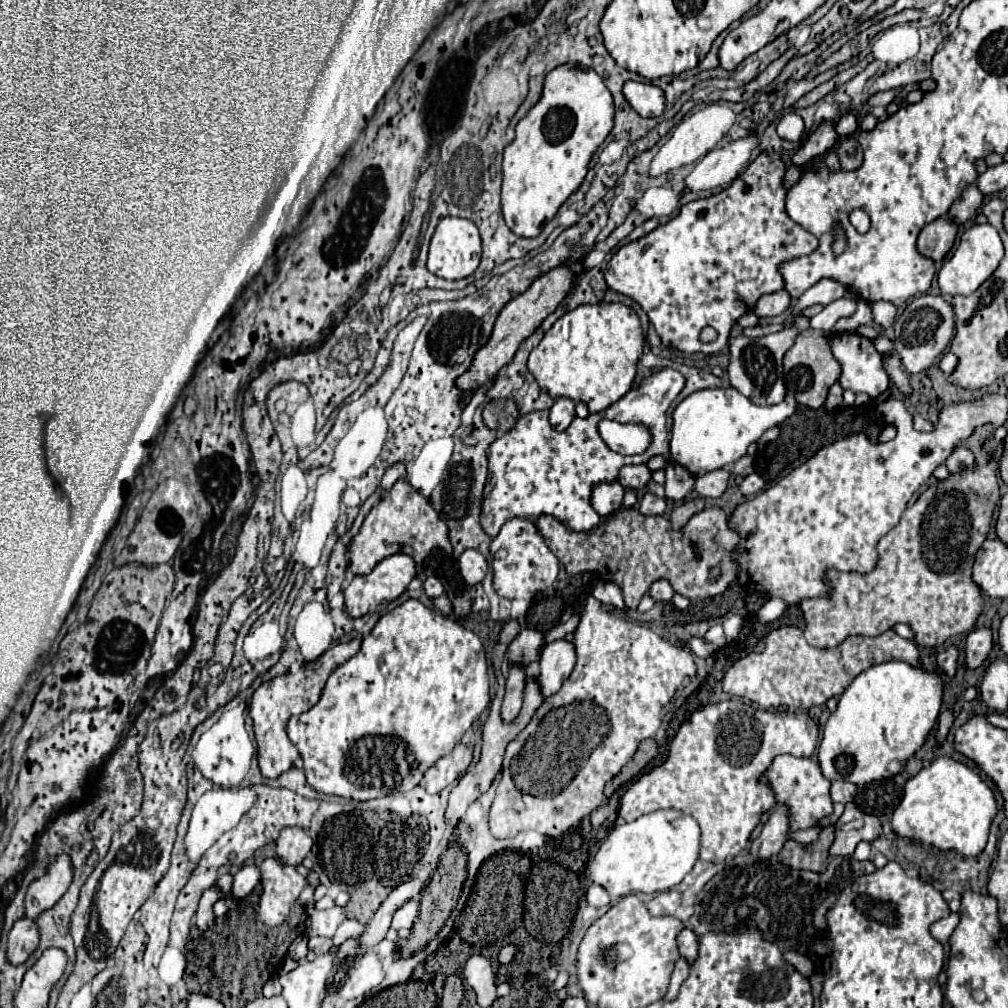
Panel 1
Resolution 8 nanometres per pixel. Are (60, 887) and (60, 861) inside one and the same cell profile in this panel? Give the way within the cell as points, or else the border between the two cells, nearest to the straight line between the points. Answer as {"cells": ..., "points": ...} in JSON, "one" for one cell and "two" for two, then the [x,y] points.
{"cells":"one","points":[[54,875]]}

